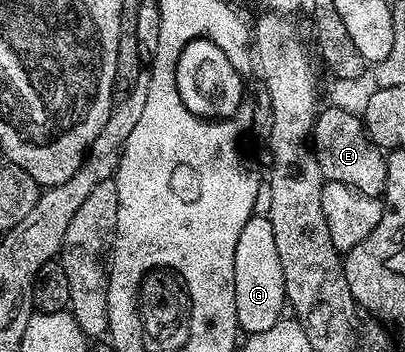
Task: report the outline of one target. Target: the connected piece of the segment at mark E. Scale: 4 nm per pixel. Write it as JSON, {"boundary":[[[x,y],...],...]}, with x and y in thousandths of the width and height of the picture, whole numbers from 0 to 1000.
{"boundary":[[[802,310],[783,324],[768,392],[773,438],[788,463],[788,486],[802,514],[857,520],[901,554],[948,563],[956,531],[956,446],[911,392],[899,341],[862,310]]]}

